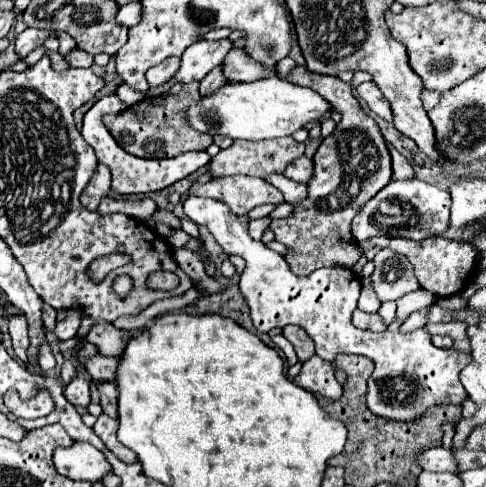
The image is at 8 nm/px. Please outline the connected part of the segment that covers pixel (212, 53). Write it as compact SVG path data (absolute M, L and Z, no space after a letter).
M221 39L221 41L197 41L193 43L183 55L181 55L181 67L177 75L163 87L149 89L149 97L157 97L163 91L167 91L175 81L201 81L213 67L221 65L225 61L225 53L233 49L233 41Z

